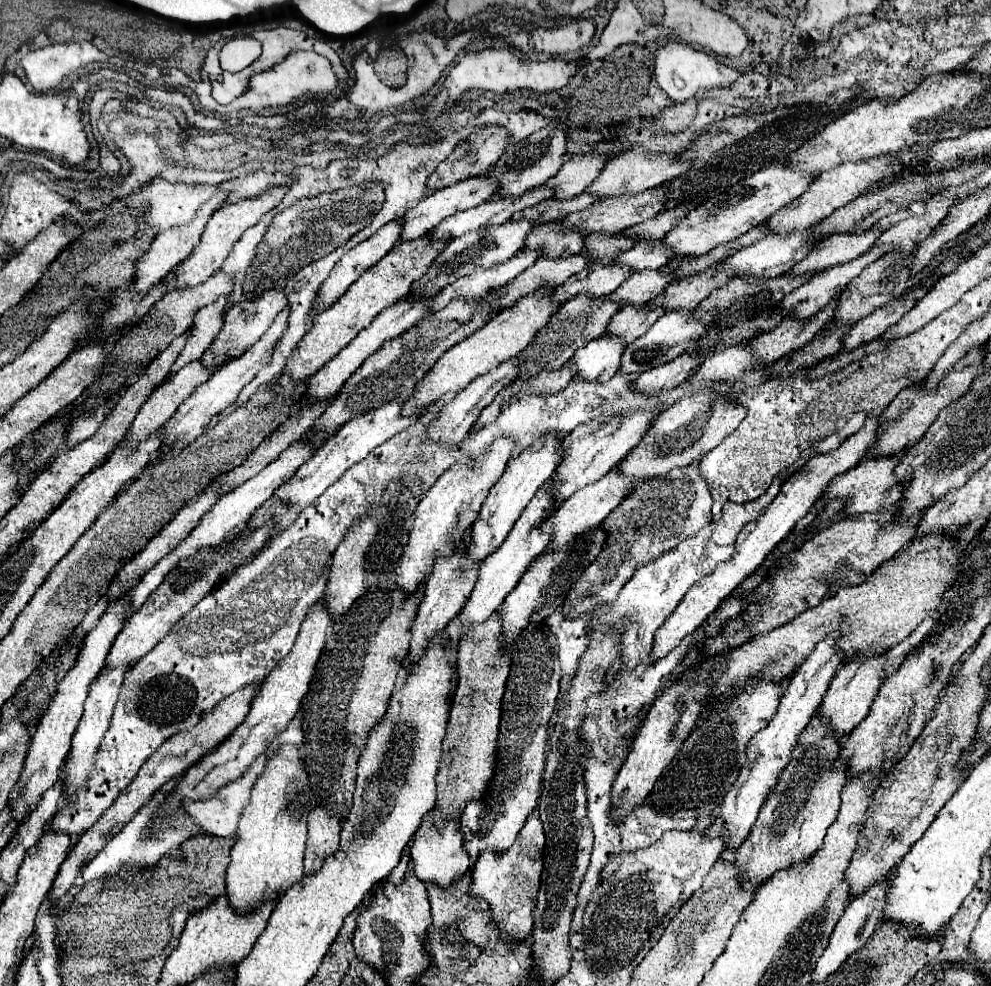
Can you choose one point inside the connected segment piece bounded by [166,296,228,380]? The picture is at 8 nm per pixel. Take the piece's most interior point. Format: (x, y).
(208, 322)

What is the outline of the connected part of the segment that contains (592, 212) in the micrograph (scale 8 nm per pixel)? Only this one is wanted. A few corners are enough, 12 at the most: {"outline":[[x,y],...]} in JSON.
{"outline":[[664,188],[606,198],[558,222],[586,234],[620,234],[654,218]]}

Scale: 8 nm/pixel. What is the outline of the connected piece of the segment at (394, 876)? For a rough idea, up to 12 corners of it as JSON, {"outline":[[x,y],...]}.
{"outline":[[410,848],[402,852],[400,864],[390,872],[384,882],[402,882],[408,862]]}

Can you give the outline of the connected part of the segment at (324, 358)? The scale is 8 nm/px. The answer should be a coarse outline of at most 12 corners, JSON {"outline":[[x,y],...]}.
{"outline":[[396,242],[312,328],[280,376],[310,378],[406,296],[446,242]]}

